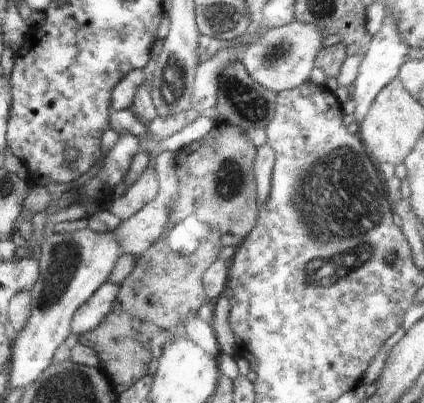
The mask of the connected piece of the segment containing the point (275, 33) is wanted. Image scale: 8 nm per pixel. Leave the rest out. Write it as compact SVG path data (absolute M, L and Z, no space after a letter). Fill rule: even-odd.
M295 19L287 26L270 28L265 36L247 46L241 56L242 63L257 84L278 94L310 81L311 70L316 66L315 61L325 48L323 41L328 36L329 34L323 34L321 26Z

